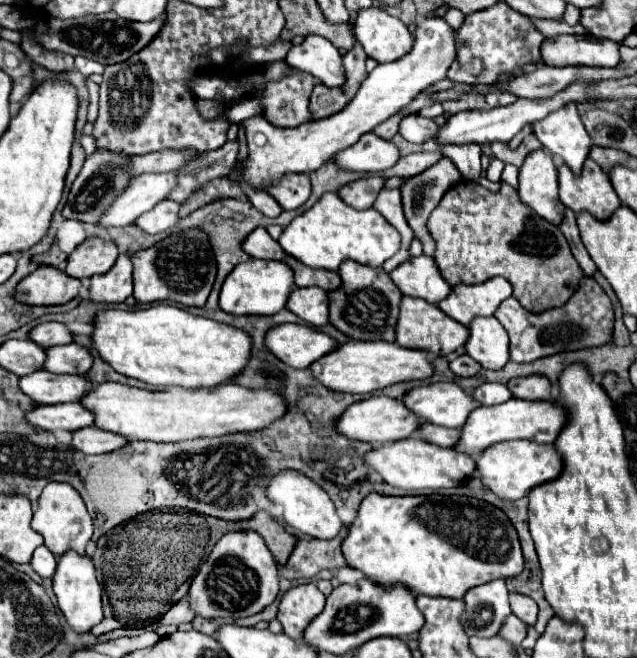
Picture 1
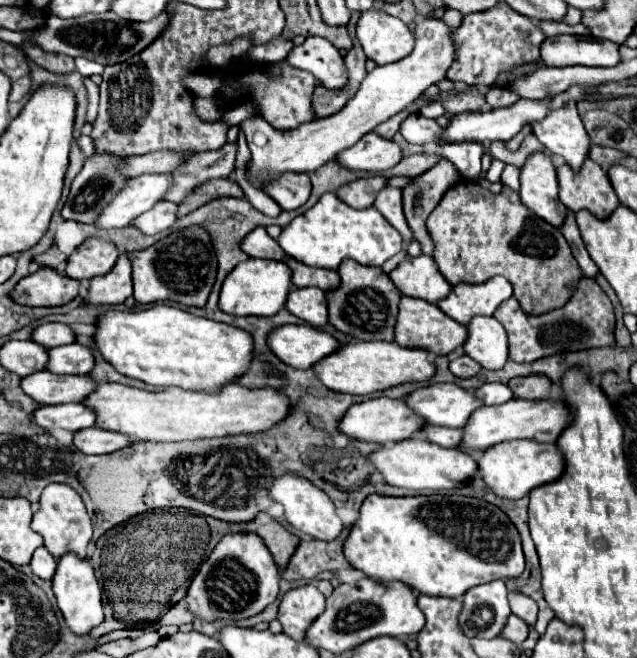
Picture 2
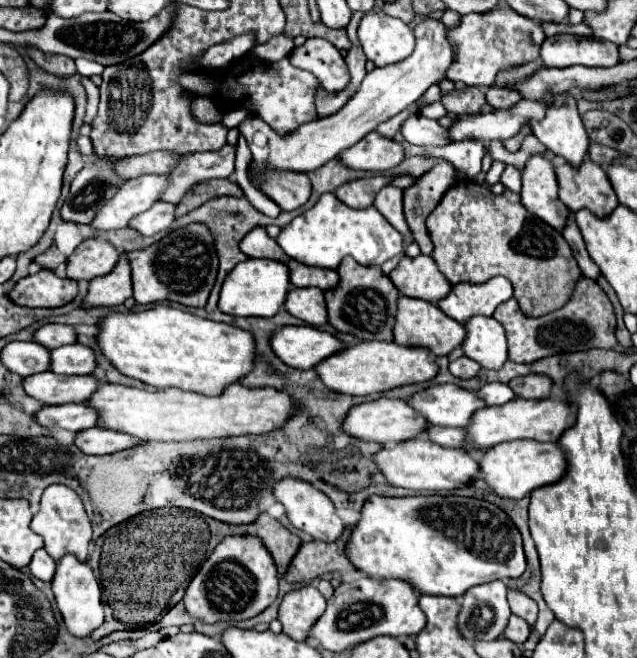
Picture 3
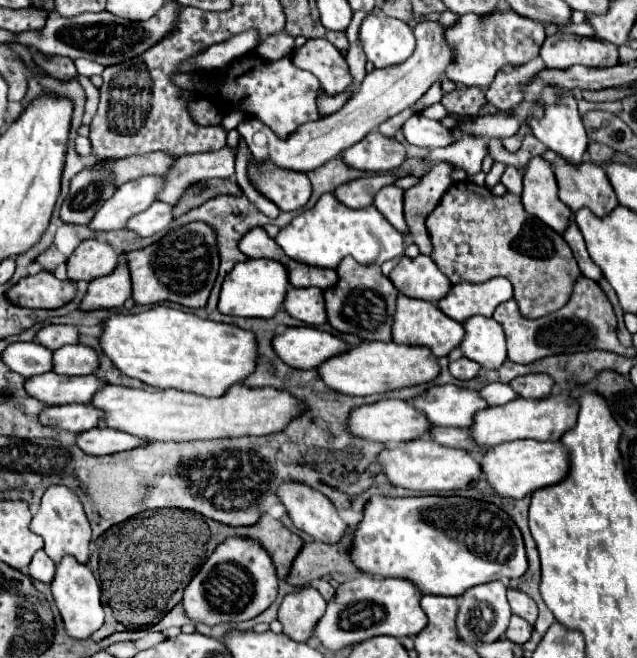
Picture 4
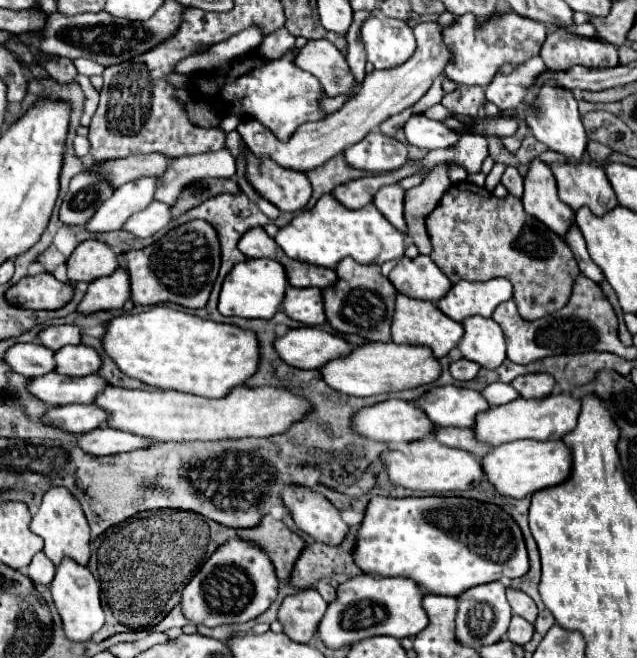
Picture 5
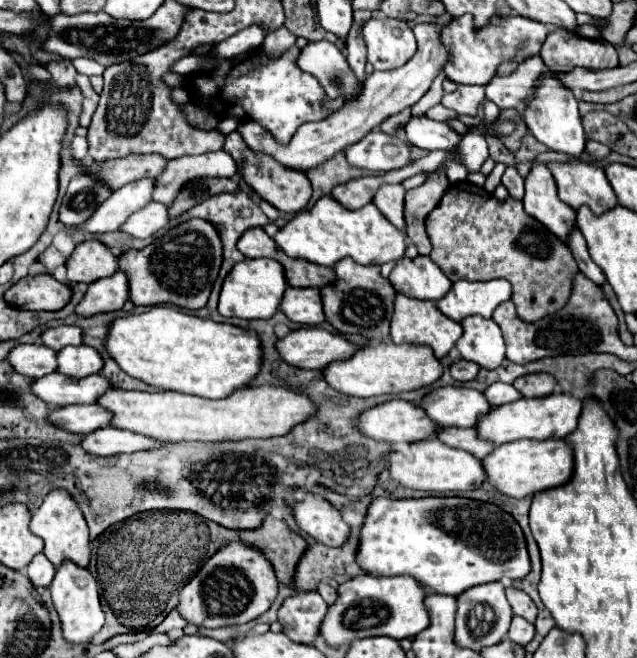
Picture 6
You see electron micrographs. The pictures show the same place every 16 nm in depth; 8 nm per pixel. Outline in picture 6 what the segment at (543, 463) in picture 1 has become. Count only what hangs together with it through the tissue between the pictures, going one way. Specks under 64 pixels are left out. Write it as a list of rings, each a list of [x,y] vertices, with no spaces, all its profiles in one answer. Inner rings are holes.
[[[516,440],[496,446],[482,464],[488,480],[496,484],[502,494],[508,494],[512,498],[524,498],[566,484],[574,472],[574,454],[572,446],[564,440]]]

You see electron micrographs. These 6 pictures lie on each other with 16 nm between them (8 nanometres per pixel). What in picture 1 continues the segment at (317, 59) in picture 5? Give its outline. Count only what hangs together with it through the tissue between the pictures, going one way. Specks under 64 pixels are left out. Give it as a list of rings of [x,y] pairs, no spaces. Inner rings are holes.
[[[306,36],[300,46],[294,46],[288,52],[286,62],[294,68],[310,72],[328,88],[340,88],[346,82],[340,52],[322,36]]]

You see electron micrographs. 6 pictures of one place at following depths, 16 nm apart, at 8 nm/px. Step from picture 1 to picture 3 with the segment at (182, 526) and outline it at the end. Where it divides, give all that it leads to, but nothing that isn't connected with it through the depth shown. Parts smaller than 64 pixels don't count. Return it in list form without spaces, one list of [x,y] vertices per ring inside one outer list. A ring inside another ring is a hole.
[[[148,510],[104,532],[98,538],[98,544],[88,560],[102,586],[102,604],[106,612],[102,628],[96,630],[92,638],[100,640],[116,630],[134,630],[146,624],[156,624],[172,606],[182,600],[184,588],[188,588],[200,564],[226,536],[260,538],[270,552],[280,578],[286,574],[292,558],[302,544],[300,538],[296,544],[296,534],[286,530],[278,520],[268,514],[260,514],[256,524],[230,526],[220,524],[212,518],[204,518],[190,510]]]

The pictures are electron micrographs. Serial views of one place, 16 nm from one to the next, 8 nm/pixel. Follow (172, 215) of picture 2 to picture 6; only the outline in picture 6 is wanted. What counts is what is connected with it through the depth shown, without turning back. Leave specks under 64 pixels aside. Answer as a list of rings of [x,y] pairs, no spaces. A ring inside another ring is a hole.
[[[150,202],[144,208],[140,208],[140,212],[128,216],[124,226],[120,226],[120,232],[130,234],[134,238],[148,238],[160,228],[164,228],[166,222],[168,222],[166,206],[158,202]]]

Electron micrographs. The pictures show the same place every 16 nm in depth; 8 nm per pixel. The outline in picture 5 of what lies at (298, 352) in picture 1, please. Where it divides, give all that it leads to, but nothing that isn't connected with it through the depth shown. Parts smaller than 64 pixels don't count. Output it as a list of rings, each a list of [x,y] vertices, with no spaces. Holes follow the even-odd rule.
[[[296,328],[288,330],[286,336],[276,338],[276,350],[280,358],[296,368],[322,368],[330,360],[350,356],[352,346],[338,334],[330,334],[320,328]]]

